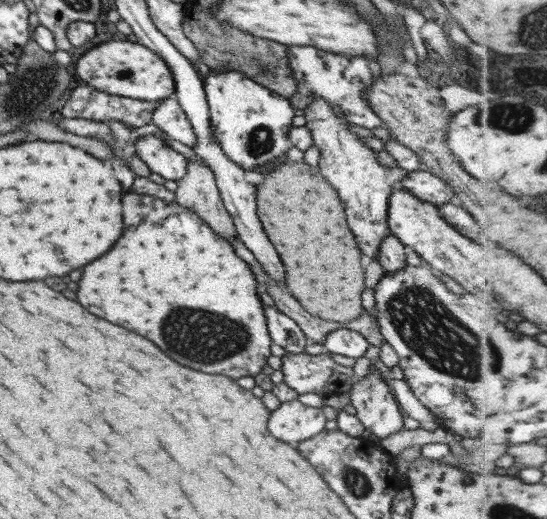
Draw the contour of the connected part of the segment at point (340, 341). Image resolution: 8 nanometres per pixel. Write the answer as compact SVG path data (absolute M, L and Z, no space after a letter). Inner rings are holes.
M341 328L331 332L323 346L330 354L358 359L366 355L370 345L359 332Z

